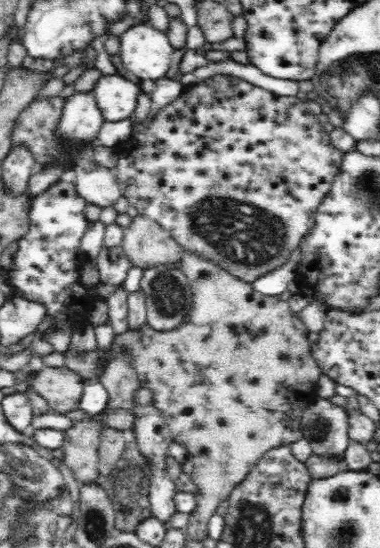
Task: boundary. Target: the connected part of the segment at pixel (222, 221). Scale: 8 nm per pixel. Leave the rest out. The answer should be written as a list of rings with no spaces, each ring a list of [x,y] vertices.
[[[215,74],[214,76],[205,78],[200,83],[194,83],[193,85],[187,86],[183,93],[177,99],[174,99],[174,102],[158,107],[156,110],[153,110],[152,107],[151,113],[148,114],[144,122],[140,122],[138,126],[133,125],[130,133],[130,148],[128,148],[128,150],[124,150],[124,152],[118,152],[118,154],[115,154],[115,156],[117,156],[117,163],[115,164],[116,168],[114,170],[119,180],[123,197],[129,202],[131,208],[138,211],[138,215],[150,218],[154,222],[157,222],[180,246],[183,246],[183,250],[187,250],[187,252],[195,254],[195,256],[201,258],[202,260],[213,262],[224,271],[228,271],[230,274],[233,274],[236,278],[240,278],[243,281],[251,283],[257,278],[260,278],[263,274],[266,274],[268,271],[278,268],[290,260],[291,253],[298,248],[299,240],[306,234],[306,231],[313,223],[315,208],[330,188],[331,178],[334,177],[335,174],[338,174],[338,171],[340,170],[341,156],[344,152],[340,152],[332,146],[329,139],[329,132],[327,132],[323,127],[323,121],[324,120],[322,120],[321,117],[311,113],[306,106],[306,102],[298,99],[298,97],[276,96],[276,93],[264,90],[262,87],[256,86],[242,78],[238,78],[230,74]]]

